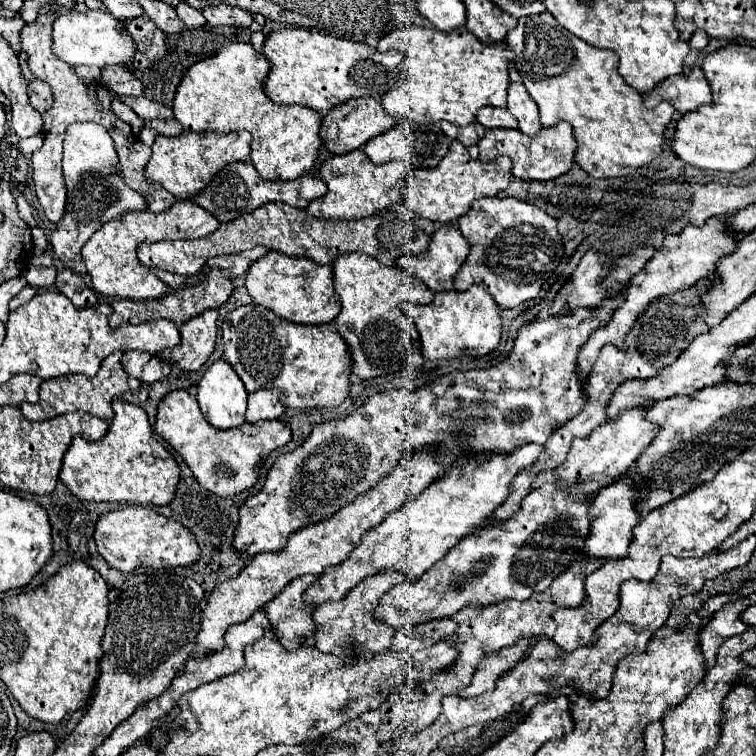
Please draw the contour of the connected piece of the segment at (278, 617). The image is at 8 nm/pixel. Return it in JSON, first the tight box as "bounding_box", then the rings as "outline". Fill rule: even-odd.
{"bounding_box":[262,576,316,652],"outline":[[[302,576],[292,580],[278,596],[262,606],[278,642],[288,652],[300,648],[302,638],[312,644],[312,612],[304,612],[302,606],[304,588],[308,588],[312,580],[316,580],[316,576]]]}

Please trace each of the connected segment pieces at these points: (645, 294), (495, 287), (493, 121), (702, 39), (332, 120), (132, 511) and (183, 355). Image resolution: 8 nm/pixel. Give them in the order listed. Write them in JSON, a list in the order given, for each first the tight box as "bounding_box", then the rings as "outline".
[{"bounding_box":[576,216,738,378],"outline":[[[718,216],[718,218],[706,220],[702,228],[700,226],[688,226],[682,232],[672,234],[664,240],[664,244],[646,262],[646,266],[630,280],[630,284],[624,292],[624,304],[614,310],[612,318],[608,320],[608,324],[604,328],[598,328],[598,330],[592,332],[588,342],[580,348],[578,364],[576,364],[576,372],[580,374],[580,378],[588,378],[588,374],[590,374],[594,362],[596,362],[598,352],[606,344],[612,344],[616,348],[628,348],[626,346],[628,332],[632,330],[638,316],[642,316],[644,310],[656,298],[674,294],[678,290],[692,288],[700,278],[706,278],[706,276],[712,274],[716,260],[720,260],[720,256],[728,256],[728,252],[732,252],[736,240],[738,240],[738,234],[726,234],[726,220],[728,220],[728,216]]]},{"bounding_box":[454,196,564,308],"outline":[[[484,196],[474,200],[472,208],[460,218],[460,232],[470,242],[470,254],[454,278],[454,288],[464,292],[472,284],[480,284],[488,294],[494,296],[500,308],[516,308],[526,300],[538,298],[542,284],[554,274],[564,254],[562,236],[558,234],[556,220],[548,216],[544,210],[540,210],[538,206],[532,206],[518,198],[486,198]]]},{"bounding_box":[476,106,518,128],"outline":[[[484,106],[476,112],[476,120],[484,128],[518,128],[516,118],[506,110],[506,108],[494,108],[494,106]]]},{"bounding_box":[688,30,710,58],"outline":[[[696,30],[696,32],[694,32],[694,36],[692,36],[692,38],[690,38],[690,42],[688,42],[688,44],[690,44],[690,52],[692,52],[690,56],[692,56],[692,58],[696,58],[696,56],[702,52],[702,48],[708,44],[708,40],[710,40],[710,38],[708,38],[704,32]]]},{"bounding_box":[320,96,398,154],"outline":[[[364,96],[360,100],[348,100],[340,106],[336,106],[334,110],[328,110],[322,114],[322,130],[320,136],[324,140],[324,146],[328,148],[328,152],[332,154],[348,154],[360,146],[364,146],[370,138],[388,132],[390,128],[394,128],[398,124],[398,120],[390,114],[386,114],[386,110],[382,108],[382,104],[370,96]]]},{"bounding_box":[94,506,200,572],"outline":[[[124,506],[120,510],[100,514],[94,530],[94,540],[100,556],[108,562],[108,566],[120,572],[134,572],[140,566],[170,570],[176,566],[190,566],[200,558],[200,548],[188,528],[154,512],[152,508],[142,506]]]},{"bounding_box":[172,310,218,372],"outline":[[[208,310],[184,322],[180,326],[182,344],[172,350],[172,362],[176,362],[182,370],[188,372],[200,370],[200,366],[214,352],[216,334],[218,334],[216,320],[218,320],[218,310]]]}]

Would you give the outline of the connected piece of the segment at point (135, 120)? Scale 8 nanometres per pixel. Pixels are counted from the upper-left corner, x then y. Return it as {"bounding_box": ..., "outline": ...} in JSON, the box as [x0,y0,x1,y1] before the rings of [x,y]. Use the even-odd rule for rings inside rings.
{"bounding_box":[110,100,144,136],"outline":[[[114,100],[112,106],[110,106],[110,110],[112,110],[120,120],[124,120],[126,124],[132,126],[132,134],[134,134],[134,136],[138,136],[138,132],[144,128],[144,122],[142,122],[128,106],[124,106],[120,100]]]}

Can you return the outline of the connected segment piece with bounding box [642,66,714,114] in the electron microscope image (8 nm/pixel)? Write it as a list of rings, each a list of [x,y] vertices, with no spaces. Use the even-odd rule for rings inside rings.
[[[694,66],[690,74],[678,74],[664,80],[652,94],[644,94],[646,108],[656,106],[658,102],[670,102],[680,114],[688,114],[698,110],[704,104],[712,104],[712,90],[700,66]]]

